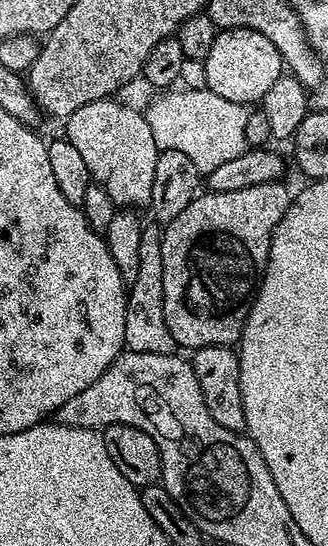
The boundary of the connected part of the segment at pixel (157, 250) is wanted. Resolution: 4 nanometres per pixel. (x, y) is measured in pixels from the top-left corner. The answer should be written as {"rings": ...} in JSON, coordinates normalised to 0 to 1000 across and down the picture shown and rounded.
{"rings":[[[482,412],[436,414],[427,434],[427,487],[415,498],[415,515],[390,522],[384,535],[384,586],[378,588],[378,617],[384,636],[415,647],[534,648],[537,630],[524,608],[512,603],[512,588],[500,588],[500,463],[494,462],[497,418]]]}

